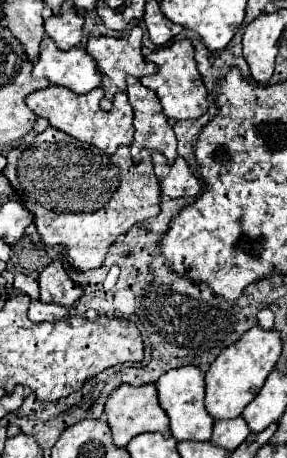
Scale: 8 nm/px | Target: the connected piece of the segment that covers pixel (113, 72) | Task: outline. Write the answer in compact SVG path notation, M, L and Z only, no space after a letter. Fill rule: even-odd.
M136 25L128 37L90 37L86 51L96 59L98 71L102 75L102 89L104 89L104 99L100 101L100 107L108 111L112 107L112 97L118 91L126 91L126 75L132 77L144 77L156 73L156 65L146 61L142 57L142 29Z

